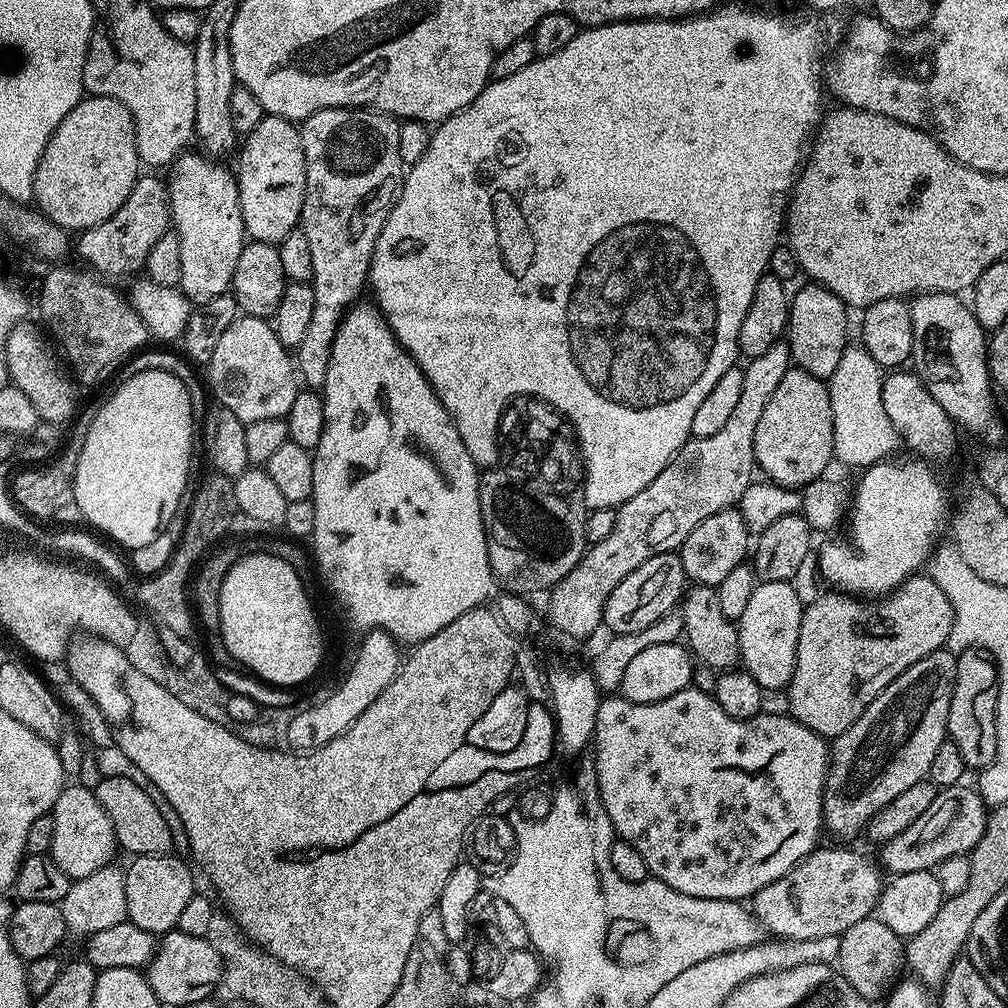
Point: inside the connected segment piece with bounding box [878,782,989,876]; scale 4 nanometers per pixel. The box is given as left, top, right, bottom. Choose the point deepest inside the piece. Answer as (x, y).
(951, 825)

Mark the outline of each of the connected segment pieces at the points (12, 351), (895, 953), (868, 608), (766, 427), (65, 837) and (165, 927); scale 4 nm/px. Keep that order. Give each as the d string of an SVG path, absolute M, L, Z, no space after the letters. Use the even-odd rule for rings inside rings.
M28 323L16 324L6 342L9 381L16 384L18 390L22 390L22 394L26 394L26 398L30 398L30 402L34 402L34 410L38 410L41 421L67 425L78 411L77 385L74 383L69 369L62 363L57 349L46 339L45 333L39 327L36 329L34 325Z
M878 916L854 922L840 937L839 958L836 963L840 974L870 1002L881 999L895 987L906 966L906 946L894 930L882 923Z
M928 574L911 576L909 580L902 581L894 591L879 598L857 598L839 590L828 590L825 596L818 597L813 604L808 602L804 605L804 613L800 619L800 629L798 630L798 650L794 662L794 674L786 689L787 711L795 720L802 722L802 726L814 730L820 736L825 738L841 736L847 728L854 726L854 722L864 713L866 706L870 706L870 702L874 702L874 698L878 698L878 694L882 694L882 690L886 690L886 686L890 686L890 682L894 682L894 678L898 678L903 672L910 670L910 666L914 666L914 662L922 662L922 658L926 658L931 652L945 647L953 639L954 633L951 626L957 621L958 611L950 604L950 597L945 596L941 587Z
M795 366L789 367L786 374L782 374L782 382L778 382L778 386L774 390L774 394L770 394L770 402L766 402L766 410L762 410L762 419L758 421L758 430L754 430L754 458L756 459L756 467L769 481L780 484L782 487L790 489L803 489L805 486L812 484L814 481L821 479L825 475L824 472L828 468L828 463L833 463L832 443L834 442L834 418L831 414L831 400L828 393L828 384L817 378L814 374L806 374L806 370Z
M79 783L67 785L58 794L50 815L54 822L54 842L50 855L54 862L58 862L62 874L66 874L69 880L86 878L94 874L94 870L107 868L115 861L112 859L115 858L116 852L118 853L118 845L114 834L114 822L110 822L110 814L102 810L102 802L98 802L95 791L86 789Z
M165 854L138 856L131 862L132 865L124 868L127 920L153 934L173 931L186 902L190 902L190 898L197 891L189 861L176 854Z

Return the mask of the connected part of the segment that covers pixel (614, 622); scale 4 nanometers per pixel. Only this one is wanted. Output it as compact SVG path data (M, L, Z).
M663 552L638 566L638 570L630 570L618 586L606 598L604 607L605 629L609 633L621 636L634 634L638 630L646 630L650 622L658 622L662 614L673 611L681 603L686 591L686 577L682 570L682 562L676 552Z

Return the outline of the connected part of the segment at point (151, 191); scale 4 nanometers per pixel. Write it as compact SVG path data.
M148 174L141 175L136 181L134 190L130 190L130 198L126 198L126 202L122 202L122 206L118 206L118 210L114 210L114 214L110 214L110 218L106 218L106 222L98 222L98 226L93 228L85 228L79 233L74 248L80 251L80 256L93 268L96 272L101 272L104 276L128 276L132 278L137 275L136 272L145 267L148 263L148 255L150 250L154 250L154 246L158 242L158 238L162 238L162 234L169 231L172 211L168 208L168 186L163 179L159 180L159 175Z

